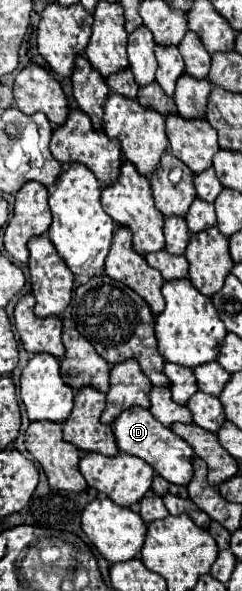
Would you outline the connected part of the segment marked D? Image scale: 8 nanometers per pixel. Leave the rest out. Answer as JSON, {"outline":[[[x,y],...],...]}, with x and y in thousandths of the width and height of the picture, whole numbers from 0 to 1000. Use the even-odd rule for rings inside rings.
{"outline":[[[579,687],[562,690],[529,690],[512,694],[463,717],[471,724],[471,738],[479,738],[479,751],[504,765],[570,772],[587,778],[603,778],[653,805],[669,805],[678,812],[711,816],[711,819],[777,819],[793,809],[793,758],[744,741],[727,738],[694,721],[661,717],[620,694],[595,694]]]}

